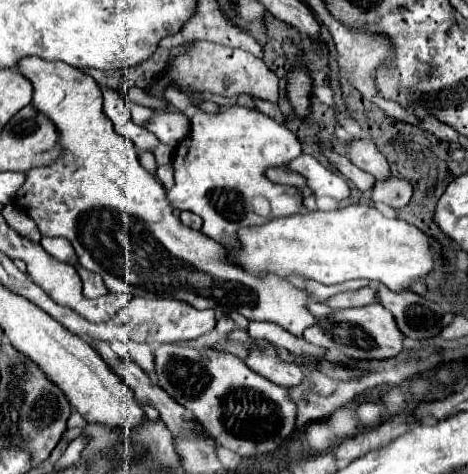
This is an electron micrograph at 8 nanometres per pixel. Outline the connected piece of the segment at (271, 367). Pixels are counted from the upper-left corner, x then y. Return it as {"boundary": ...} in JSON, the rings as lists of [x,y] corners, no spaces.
{"boundary":[[[257,340],[255,344],[259,348],[249,352],[249,356],[245,360],[253,372],[257,372],[257,374],[265,376],[267,380],[271,380],[273,384],[279,384],[285,388],[293,388],[293,386],[301,384],[303,372],[293,364],[285,364],[285,362],[277,360],[273,344],[263,342],[263,340]]]}

